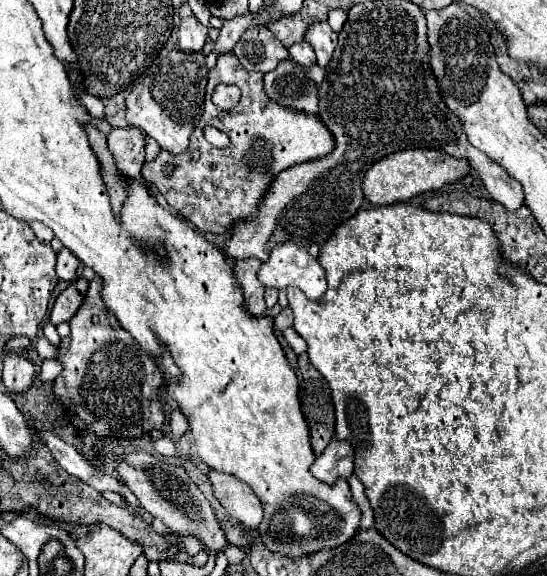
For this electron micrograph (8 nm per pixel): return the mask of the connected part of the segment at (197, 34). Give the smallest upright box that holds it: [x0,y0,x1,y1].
[178,16,206,52]

